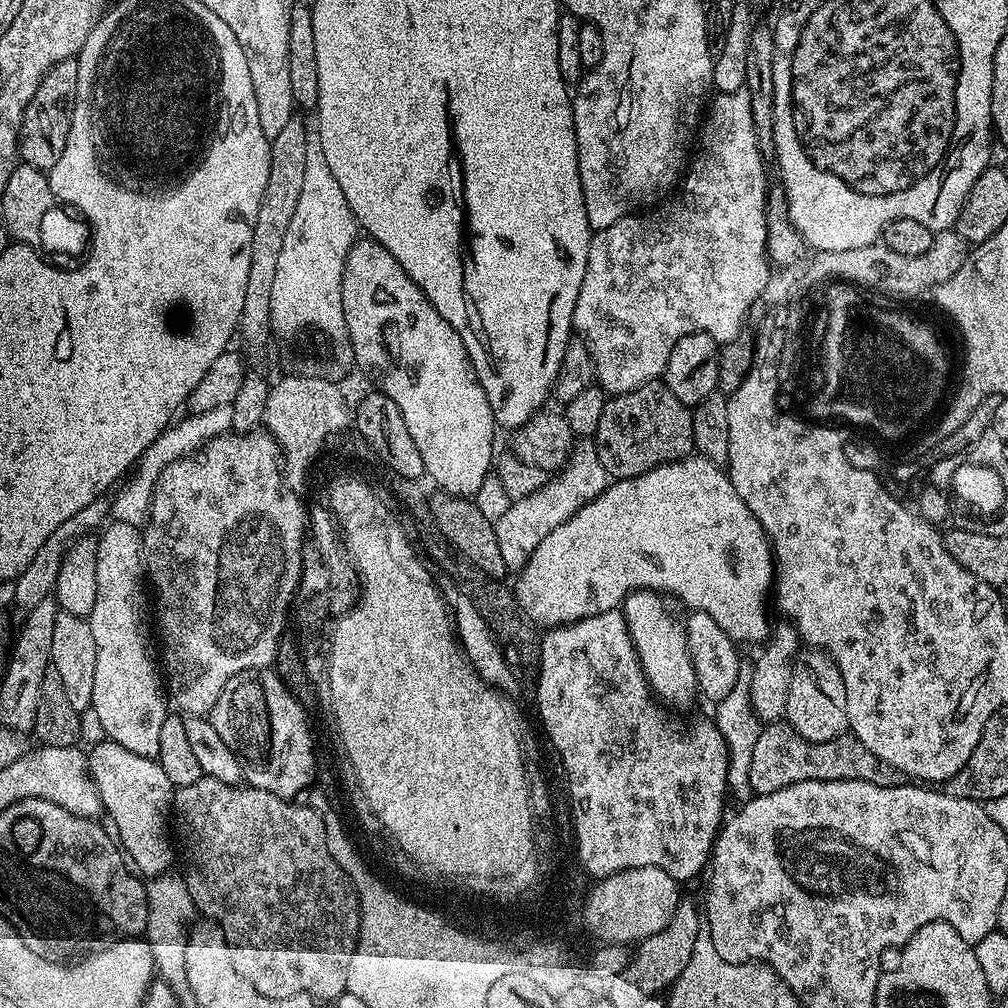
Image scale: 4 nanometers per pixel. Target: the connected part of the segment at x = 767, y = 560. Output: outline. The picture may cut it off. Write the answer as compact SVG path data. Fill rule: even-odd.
M699 454L685 456L683 460L675 460L669 464L659 464L657 468L652 468L641 476L631 476L625 480L609 483L606 491L598 494L598 498L594 498L586 506L579 508L569 520L558 526L558 530L550 530L550 534L546 534L546 538L538 542L534 554L530 554L524 566L530 566L530 572L522 586L514 586L514 595L517 603L523 603L523 611L528 613L529 619L535 622L538 618L544 618L544 626L573 624L575 620L597 616L611 608L620 608L630 593L647 590L661 593L673 601L681 600L686 606L685 609L710 614L710 618L714 618L714 622L718 622L721 630L737 645L756 644L759 640L764 642L769 639L768 604L770 608L770 593L774 588L774 553L768 535L765 534L758 518L754 518L750 506L746 506L746 502L738 498L738 490L734 490L727 471L721 465L712 464Z

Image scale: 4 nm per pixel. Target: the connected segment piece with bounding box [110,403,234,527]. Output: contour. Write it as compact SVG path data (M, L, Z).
M232 404L216 406L211 410L190 414L189 417L175 421L163 431L158 438L147 447L146 451L137 461L136 469L129 475L130 480L113 495L111 519L127 522L136 527L141 527L148 519L149 504L153 498L153 488L162 470L174 460L191 456L199 452L201 448L209 443L214 437L227 435L233 426L234 408Z

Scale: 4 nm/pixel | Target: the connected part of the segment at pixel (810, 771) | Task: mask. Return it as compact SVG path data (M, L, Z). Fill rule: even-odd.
M779 718L765 723L756 736L752 756L746 762L748 784L755 795L765 796L807 780L862 780L866 776L864 760L862 742L854 735L845 734L830 742L810 742L799 736L787 719Z

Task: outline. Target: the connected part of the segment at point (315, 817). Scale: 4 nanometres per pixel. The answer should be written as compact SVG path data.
M203 775L198 782L190 782L190 786L175 789L172 798L174 836L178 841L179 855L180 852L184 855L185 872L182 872L182 879L190 898L196 904L196 911L211 923L220 925L232 951L234 967L238 969L238 974L242 974L242 978L246 978L246 982L250 982L250 986L254 986L258 994L266 994L266 998L294 998L294 994L306 994L316 1002L334 1002L348 990L346 974L350 971L350 958L354 958L356 943L360 937L360 895L352 885L352 879L340 869L338 862L334 862L326 846L324 817L307 803L300 803L283 800L266 790L218 782L218 778Z

